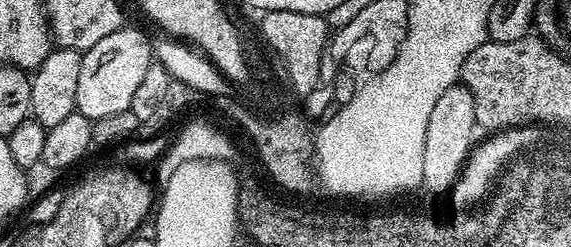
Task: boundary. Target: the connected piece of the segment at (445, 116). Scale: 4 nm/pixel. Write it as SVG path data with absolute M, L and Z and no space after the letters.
M462 82L451 84L438 97L438 102L434 102L430 122L426 122L426 142L422 154L423 191L451 193L453 184L472 153L476 132L478 125L474 114L474 94L470 94Z

